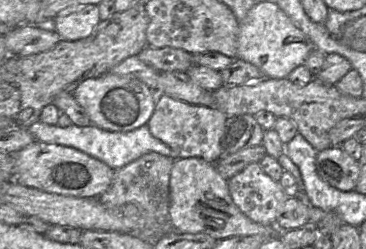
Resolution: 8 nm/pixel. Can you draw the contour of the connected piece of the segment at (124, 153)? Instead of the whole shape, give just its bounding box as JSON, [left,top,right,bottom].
[27,121,177,170]

